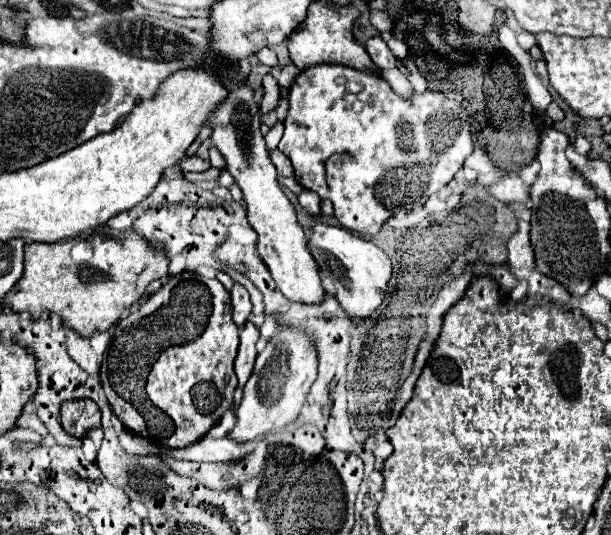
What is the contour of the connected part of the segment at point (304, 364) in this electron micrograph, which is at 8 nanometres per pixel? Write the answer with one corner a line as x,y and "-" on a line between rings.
277,330
265,350
257,356
253,374
243,390
243,400
235,410
237,422
233,430
227,434
237,444
251,442
261,434
267,434
275,428
283,428
291,424
309,394
311,384
317,376
317,350
315,342
297,330

